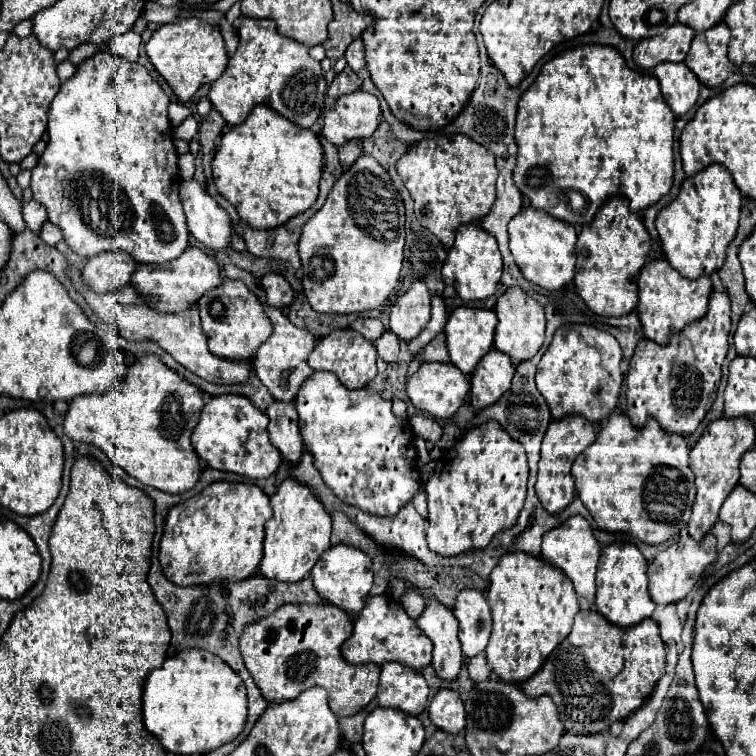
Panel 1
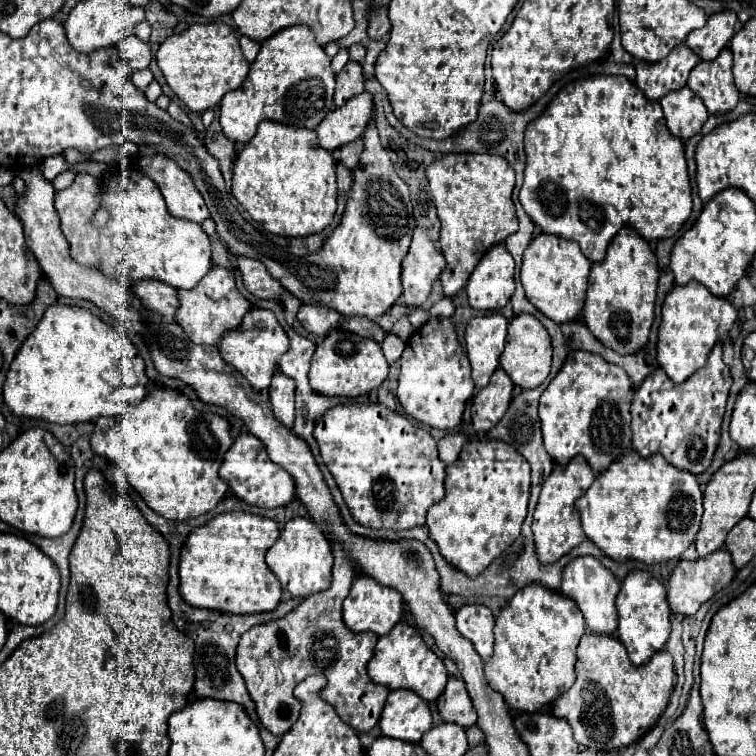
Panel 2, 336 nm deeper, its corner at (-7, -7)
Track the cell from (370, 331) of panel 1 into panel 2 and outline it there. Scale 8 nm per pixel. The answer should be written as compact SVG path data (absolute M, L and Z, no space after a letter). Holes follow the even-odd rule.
M303 303L299 307L297 319L307 331L317 333L317 335L327 335L331 329L337 329L341 315L337 311L321 307L321 305L305 305Z

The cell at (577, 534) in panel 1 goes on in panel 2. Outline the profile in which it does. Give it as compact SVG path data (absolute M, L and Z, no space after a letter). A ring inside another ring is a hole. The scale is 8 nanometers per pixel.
M575 557L563 571L563 583L561 583L561 593L569 599L573 599L587 623L587 629L591 633L603 633L603 635L613 635L617 629L617 607L615 607L615 597L619 593L621 581L607 571L599 559L593 557Z

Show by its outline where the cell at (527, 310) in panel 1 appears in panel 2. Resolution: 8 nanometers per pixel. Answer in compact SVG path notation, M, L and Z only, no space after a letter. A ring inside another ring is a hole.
M523 313L509 321L505 351L501 353L501 369L521 389L535 389L545 381L551 371L551 339L547 337L547 331L541 327L539 319Z

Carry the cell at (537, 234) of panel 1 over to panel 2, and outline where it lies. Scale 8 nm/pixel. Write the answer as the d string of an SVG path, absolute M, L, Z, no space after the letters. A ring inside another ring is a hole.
M541 233L525 249L523 265L521 265L521 283L527 299L543 315L547 315L553 323L567 323L577 319L583 309L589 271L591 271L591 261L579 251L577 243L559 239L557 235Z

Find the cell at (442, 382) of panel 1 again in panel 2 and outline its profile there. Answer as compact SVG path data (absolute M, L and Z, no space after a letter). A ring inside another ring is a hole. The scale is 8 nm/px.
M429 319L421 329L417 329L401 355L401 373L397 399L403 411L421 421L423 425L435 429L453 429L461 423L467 401L473 395L473 379L467 353L459 343L455 323L445 319Z

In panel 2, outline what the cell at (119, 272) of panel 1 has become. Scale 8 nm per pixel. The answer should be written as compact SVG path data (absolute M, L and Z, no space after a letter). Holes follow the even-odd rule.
M135 281L133 291L143 301L143 305L159 311L167 319L175 317L175 311L179 309L179 299L177 291L171 285L159 281Z

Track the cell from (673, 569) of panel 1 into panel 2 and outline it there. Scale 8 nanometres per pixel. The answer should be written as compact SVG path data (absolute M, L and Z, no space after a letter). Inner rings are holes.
M719 549L717 553L697 561L675 561L675 569L667 581L667 603L673 613L695 615L705 601L709 601L717 591L725 589L733 581L733 575L735 567L731 555L725 549Z

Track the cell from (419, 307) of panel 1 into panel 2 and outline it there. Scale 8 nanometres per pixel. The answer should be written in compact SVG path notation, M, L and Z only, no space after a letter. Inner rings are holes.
M417 227L409 253L401 265L403 301L409 307L421 307L431 293L431 283L445 269L445 257L435 249L423 227Z

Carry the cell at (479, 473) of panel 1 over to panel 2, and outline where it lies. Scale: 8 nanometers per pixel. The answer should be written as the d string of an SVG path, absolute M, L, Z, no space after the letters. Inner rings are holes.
M497 439L465 443L459 459L447 465L447 495L429 509L425 523L443 559L469 577L479 577L519 537L527 515L529 483L531 467L511 445Z

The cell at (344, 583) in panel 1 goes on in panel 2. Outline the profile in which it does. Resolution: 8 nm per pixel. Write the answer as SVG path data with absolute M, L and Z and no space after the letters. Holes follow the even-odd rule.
M357 577L343 603L343 621L355 633L371 631L381 637L381 635L387 635L401 621L403 611L405 611L405 607L403 607L401 593L397 593L391 587L381 585L373 577Z

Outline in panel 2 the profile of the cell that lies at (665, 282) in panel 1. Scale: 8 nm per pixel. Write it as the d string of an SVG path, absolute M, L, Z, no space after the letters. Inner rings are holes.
M689 281L685 287L675 285L663 303L661 315L657 361L675 383L683 383L689 375L701 369L713 345L723 343L739 319L735 307L725 297L715 297L699 281Z

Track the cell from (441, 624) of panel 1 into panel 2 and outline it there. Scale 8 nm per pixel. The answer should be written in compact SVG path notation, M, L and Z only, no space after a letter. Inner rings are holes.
M455 677L449 679L443 695L437 699L437 709L443 721L459 723L463 729L475 725L477 721L477 715L469 699L469 693L465 689L465 683Z

